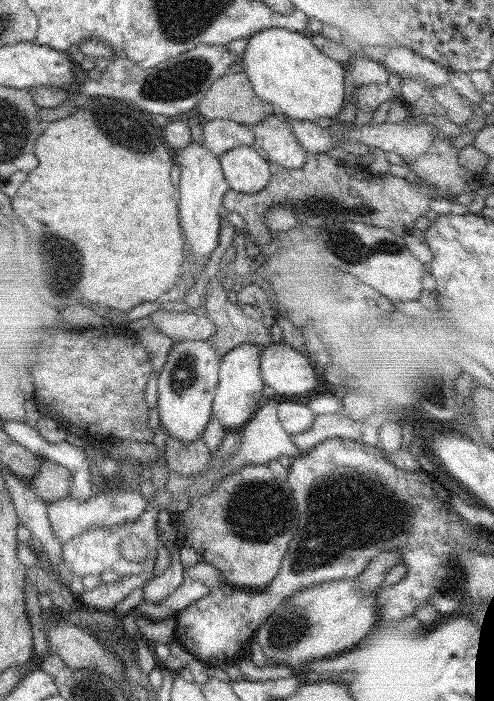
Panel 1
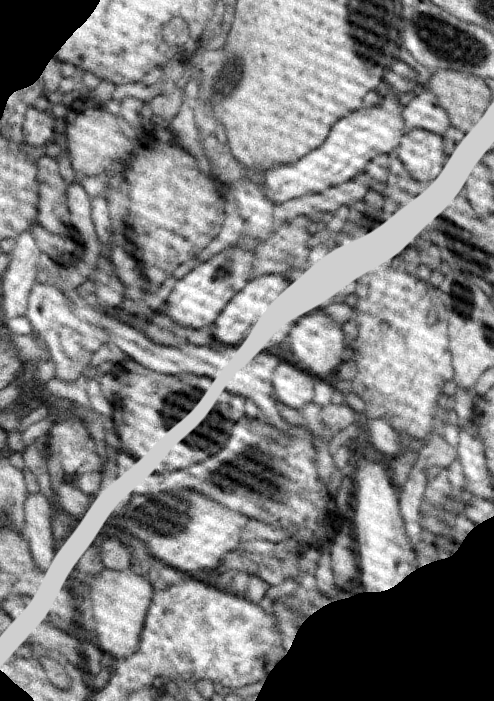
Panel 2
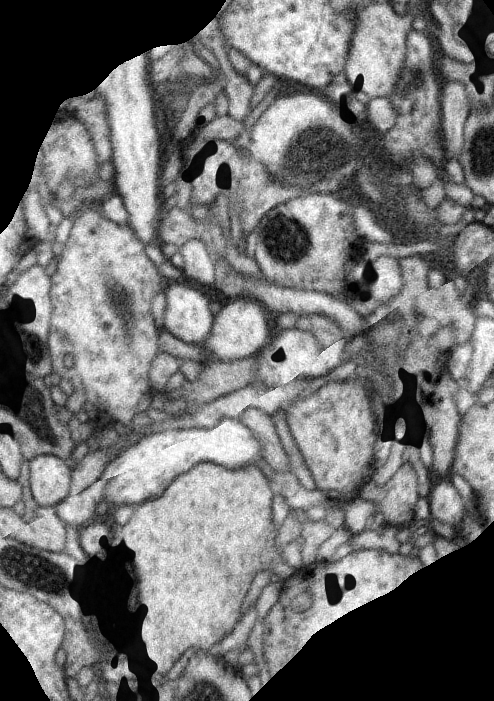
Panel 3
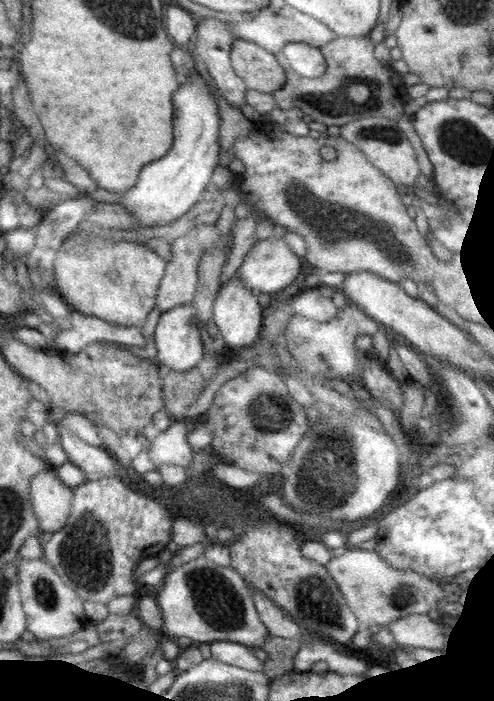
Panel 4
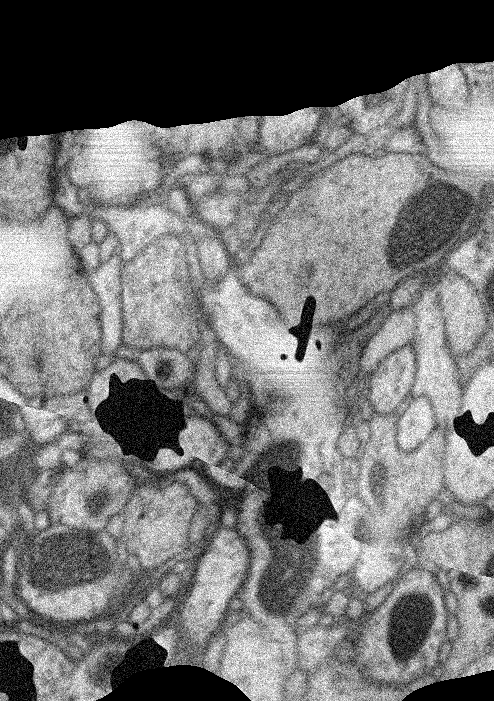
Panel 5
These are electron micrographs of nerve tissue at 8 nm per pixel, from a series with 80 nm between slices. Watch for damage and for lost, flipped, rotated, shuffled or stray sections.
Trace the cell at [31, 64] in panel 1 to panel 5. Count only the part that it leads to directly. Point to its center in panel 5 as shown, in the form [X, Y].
[446, 83]

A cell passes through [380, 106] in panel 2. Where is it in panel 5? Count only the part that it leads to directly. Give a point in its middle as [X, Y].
[254, 330]

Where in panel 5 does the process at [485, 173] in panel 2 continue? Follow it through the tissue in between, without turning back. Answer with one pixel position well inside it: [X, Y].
[413, 425]

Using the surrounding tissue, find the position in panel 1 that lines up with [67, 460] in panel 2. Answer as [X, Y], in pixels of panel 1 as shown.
[213, 640]

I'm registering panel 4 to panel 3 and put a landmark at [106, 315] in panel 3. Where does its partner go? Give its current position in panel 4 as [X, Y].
[334, 202]

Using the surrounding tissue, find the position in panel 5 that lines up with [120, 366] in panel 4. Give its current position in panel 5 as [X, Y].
[80, 331]

